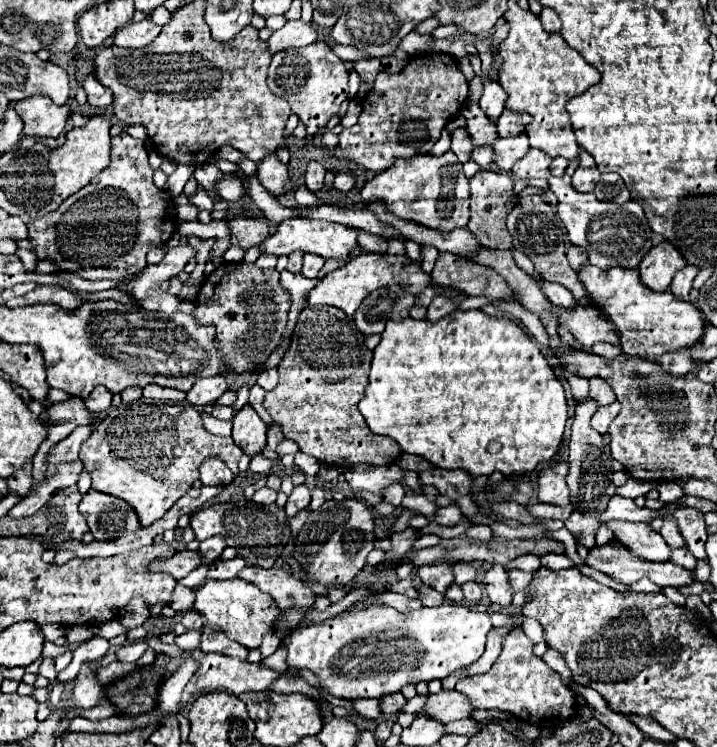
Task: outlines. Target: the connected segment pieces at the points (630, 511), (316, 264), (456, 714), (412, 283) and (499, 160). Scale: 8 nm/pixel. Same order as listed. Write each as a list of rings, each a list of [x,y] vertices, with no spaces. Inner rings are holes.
[[[614,496],[606,508],[606,512],[600,516],[600,522],[608,520],[630,520],[630,522],[652,522],[656,518],[656,510],[650,508],[638,508],[632,498]]]
[[[304,254],[304,264],[302,264],[302,276],[306,278],[316,278],[318,272],[324,266],[324,258],[322,256],[314,256],[314,254]]]
[[[442,690],[438,694],[430,694],[424,710],[432,718],[440,720],[442,724],[448,724],[460,718],[468,718],[474,712],[472,704],[468,704],[468,696],[456,690]]]
[[[362,254],[356,256],[354,260],[350,260],[346,266],[328,272],[324,278],[318,280],[318,284],[310,290],[310,298],[308,302],[314,304],[328,304],[328,306],[336,306],[340,310],[344,310],[348,316],[352,316],[356,312],[356,308],[360,306],[360,302],[364,300],[366,294],[370,294],[372,290],[384,286],[384,284],[402,284],[404,288],[408,288],[410,294],[420,294],[426,286],[430,286],[432,276],[426,274],[418,262],[410,260],[408,256],[392,256],[392,254]]]
[[[522,132],[520,136],[514,138],[498,138],[492,144],[492,148],[494,148],[494,162],[502,172],[508,172],[530,150],[530,140],[528,134]]]

